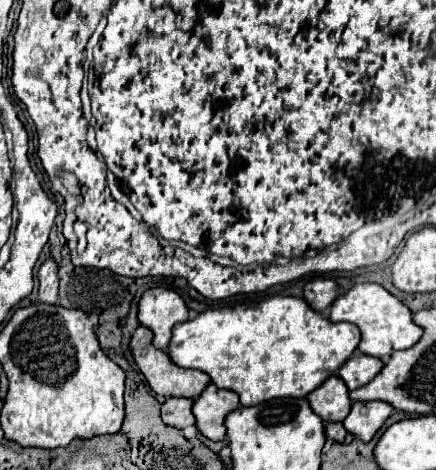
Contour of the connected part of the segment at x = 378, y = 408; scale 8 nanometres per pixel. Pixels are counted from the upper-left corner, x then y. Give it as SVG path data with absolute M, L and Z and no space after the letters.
M354 401L350 415L342 423L354 437L370 441L392 411L390 403L384 401Z

